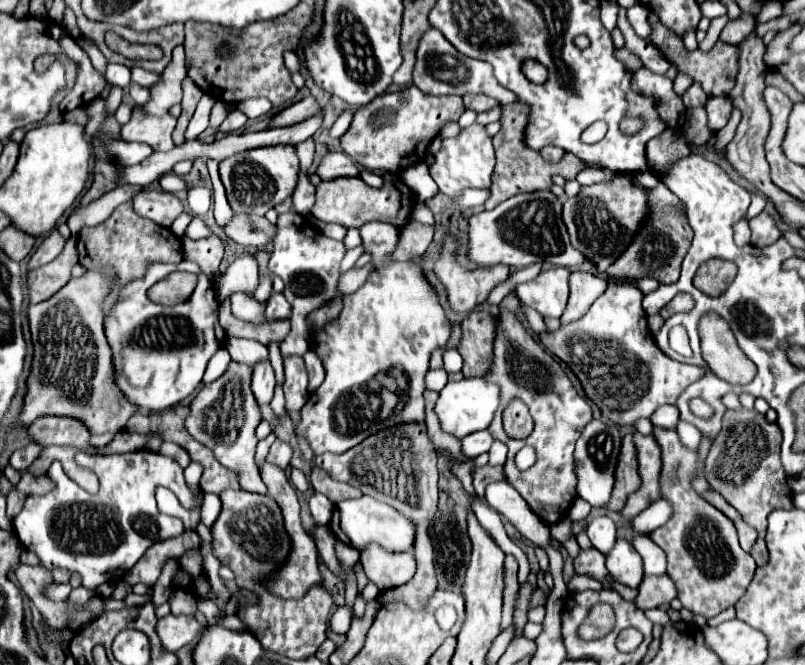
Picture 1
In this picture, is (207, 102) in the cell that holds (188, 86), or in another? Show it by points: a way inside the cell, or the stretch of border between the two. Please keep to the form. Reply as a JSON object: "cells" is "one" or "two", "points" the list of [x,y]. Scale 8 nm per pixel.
{"cells":"two","points":[[184,142],[185,131],[204,94]]}

